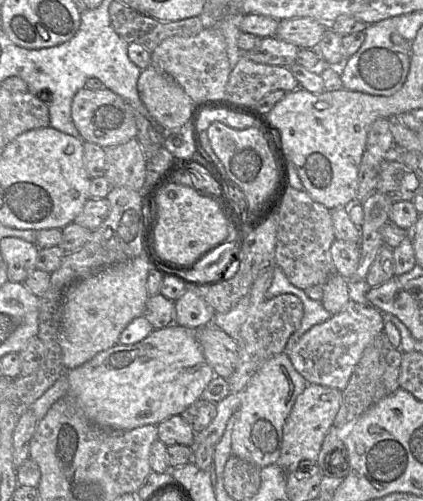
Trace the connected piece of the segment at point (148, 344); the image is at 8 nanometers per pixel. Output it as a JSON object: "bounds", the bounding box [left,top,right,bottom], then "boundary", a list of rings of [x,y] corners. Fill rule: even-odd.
{"bounds":[67,324,214,430],"boundary":[[[171,324],[154,329],[150,335],[135,344],[117,343],[97,353],[92,359],[67,370],[68,395],[93,423],[119,430],[131,430],[144,425],[158,425],[167,418],[180,415],[192,403],[200,399],[205,387],[214,377],[196,338],[196,330]]]}

